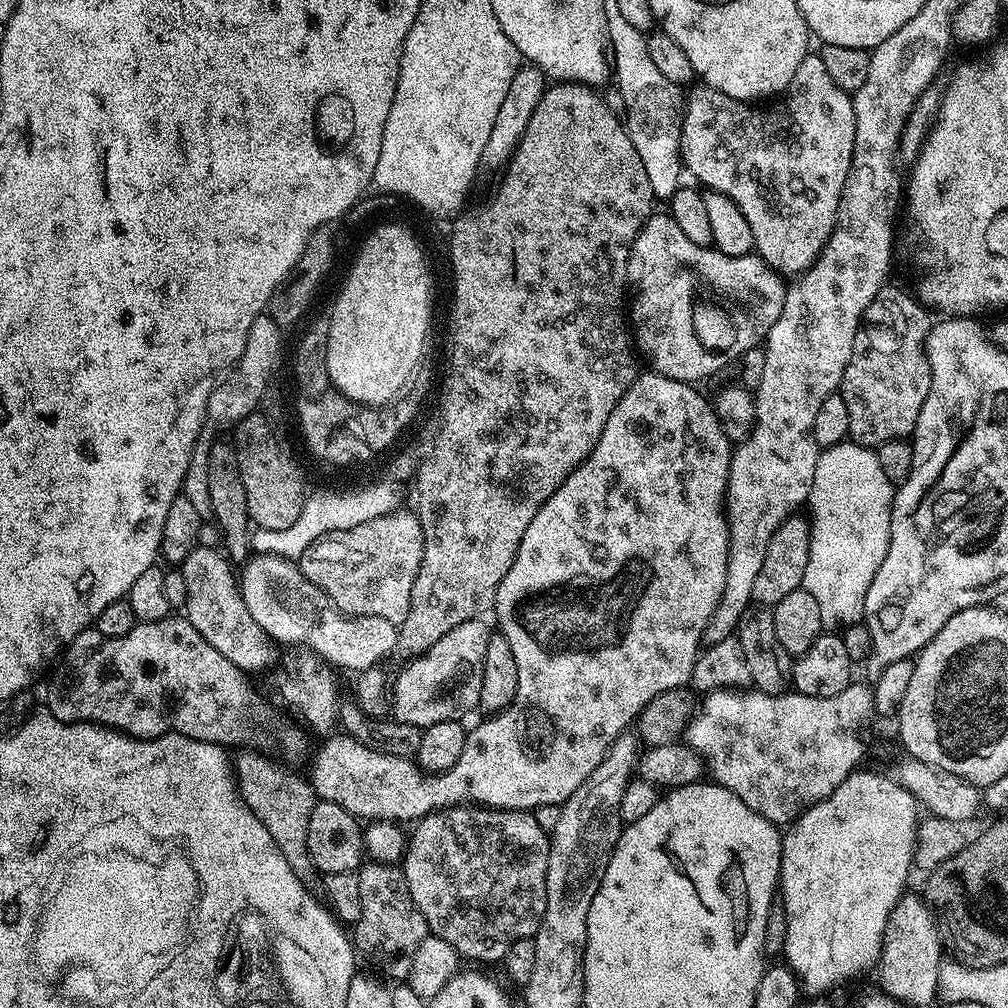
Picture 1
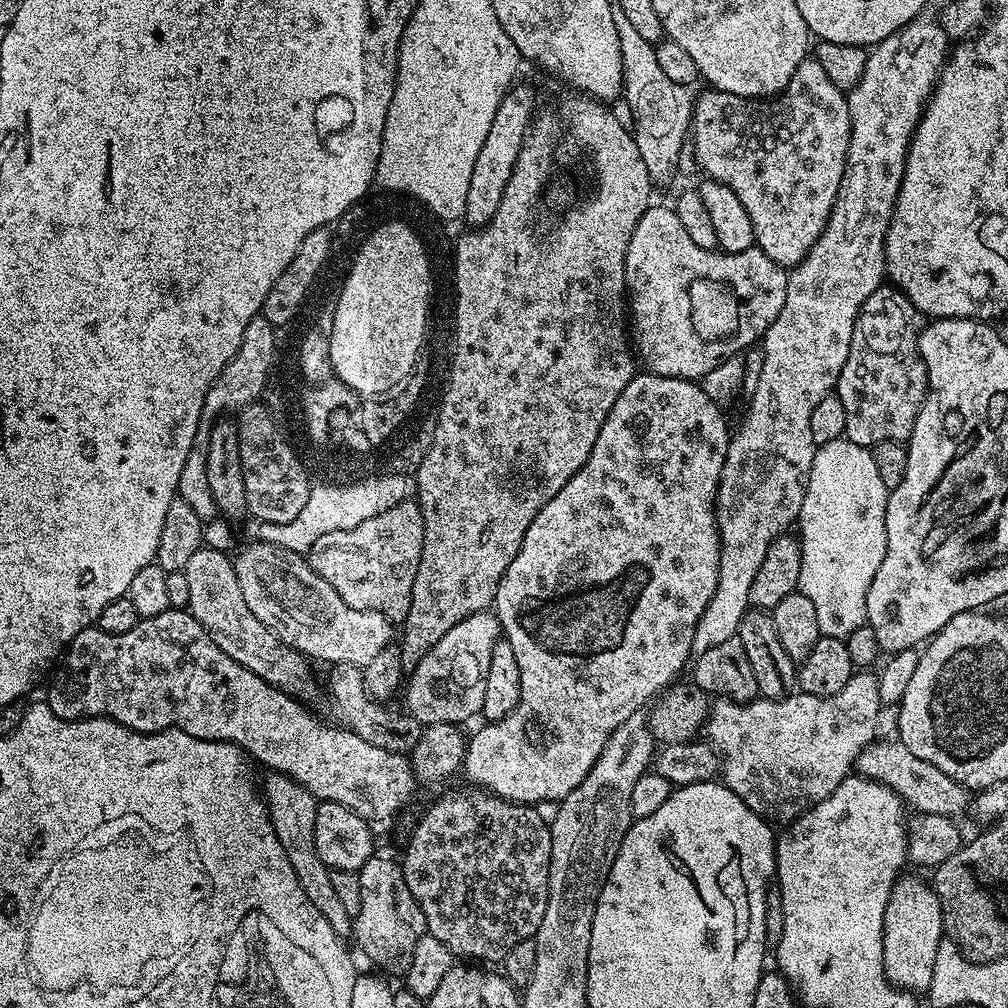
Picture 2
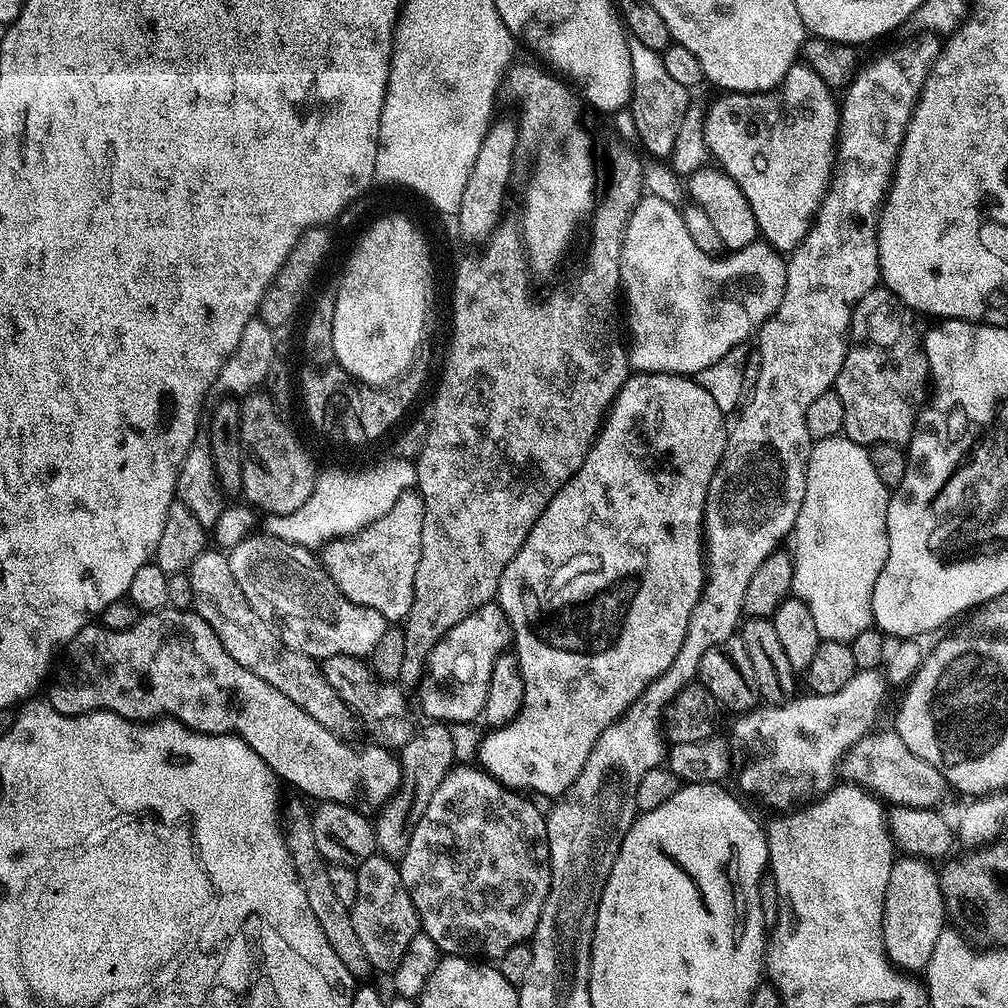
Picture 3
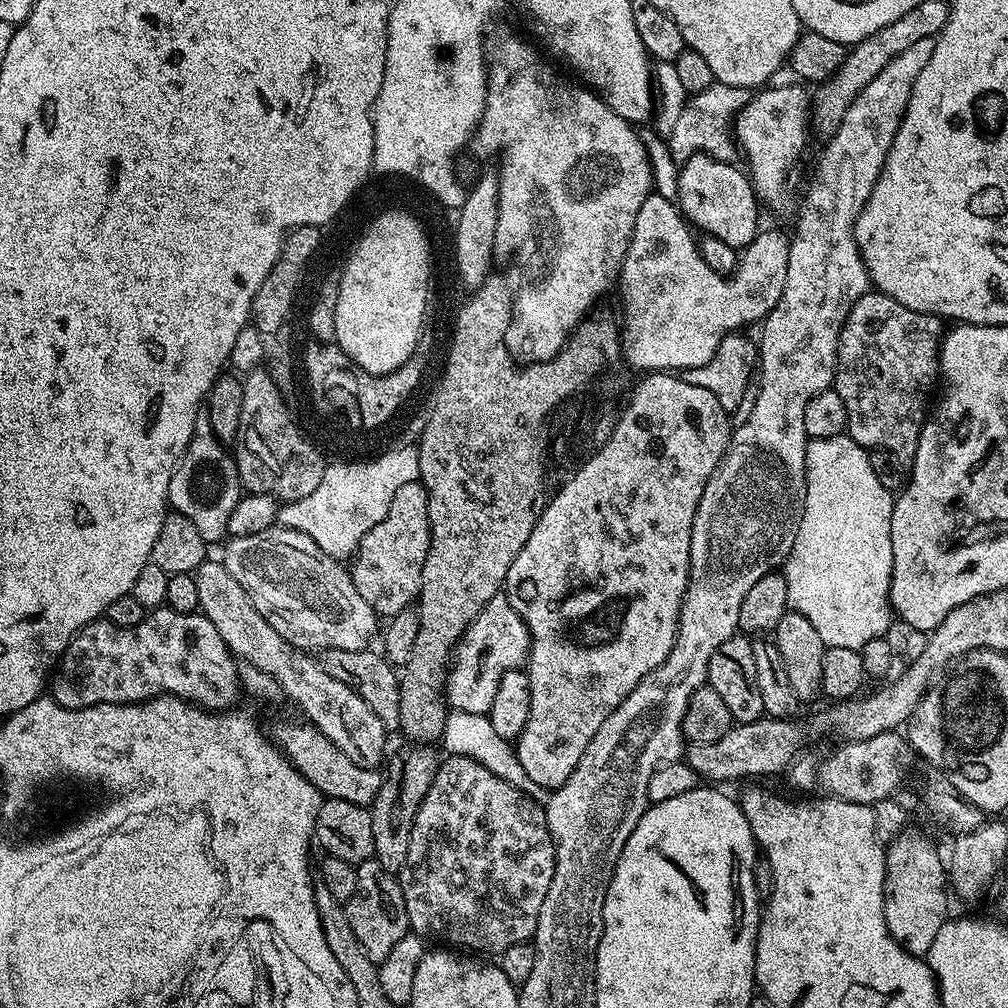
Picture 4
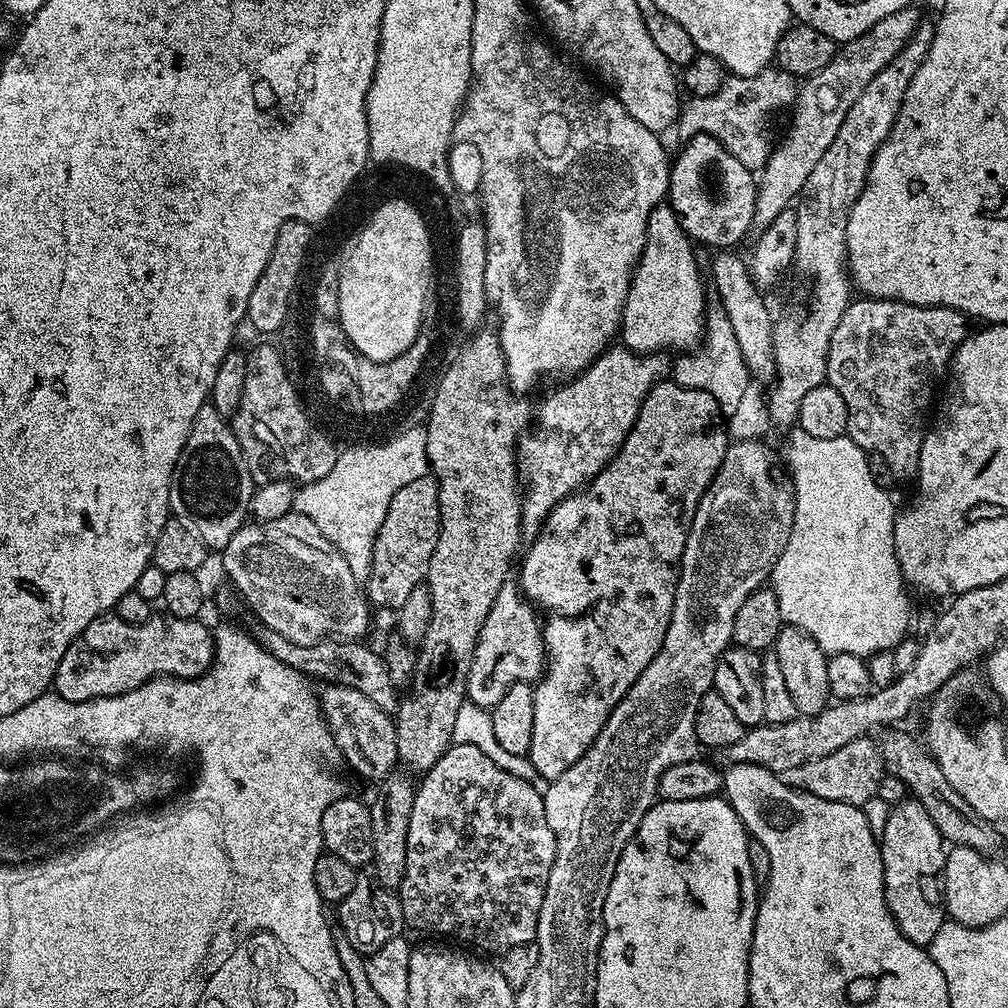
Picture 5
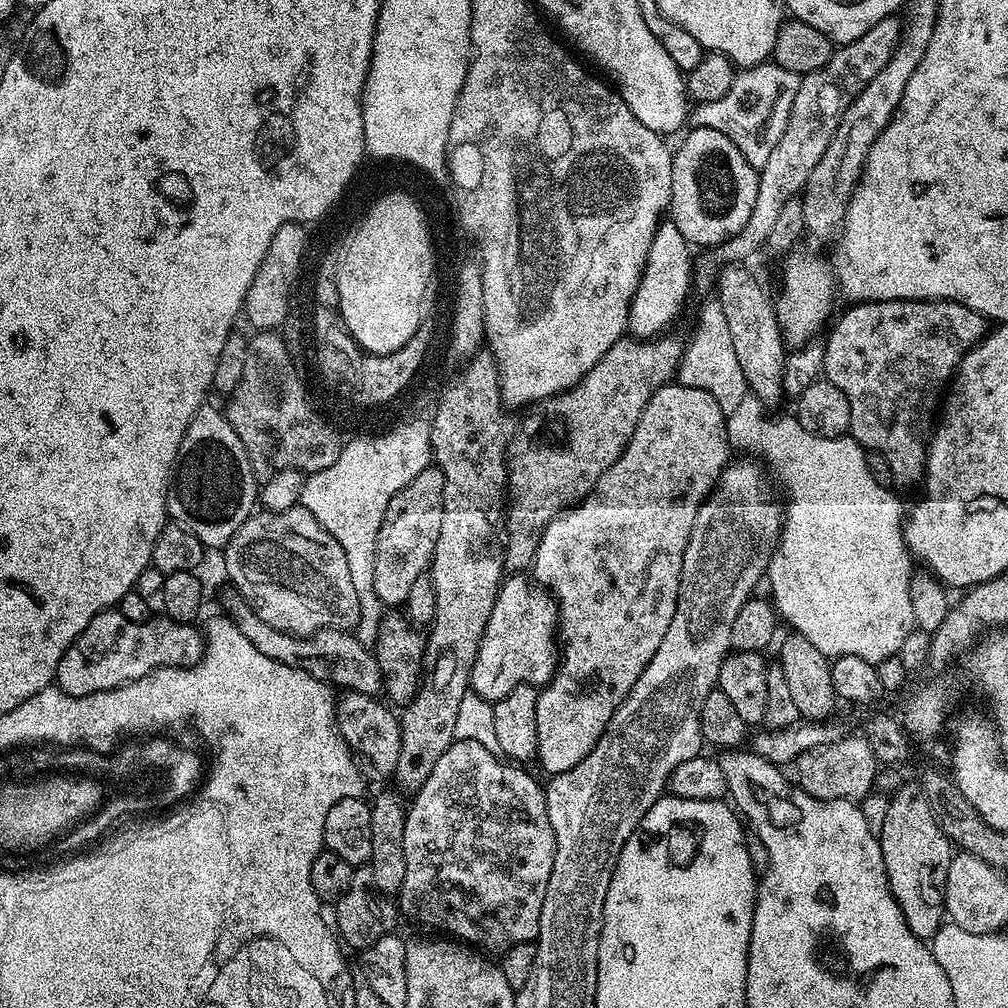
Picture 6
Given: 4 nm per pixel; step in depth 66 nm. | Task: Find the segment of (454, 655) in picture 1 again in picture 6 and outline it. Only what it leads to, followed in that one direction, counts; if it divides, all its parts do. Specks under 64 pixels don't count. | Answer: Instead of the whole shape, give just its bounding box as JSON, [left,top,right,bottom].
[471,574,558,702]

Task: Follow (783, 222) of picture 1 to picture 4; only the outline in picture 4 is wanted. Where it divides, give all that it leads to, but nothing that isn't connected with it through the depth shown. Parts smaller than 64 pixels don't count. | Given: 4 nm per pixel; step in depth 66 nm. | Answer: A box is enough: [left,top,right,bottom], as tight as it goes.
[734,83,812,212]

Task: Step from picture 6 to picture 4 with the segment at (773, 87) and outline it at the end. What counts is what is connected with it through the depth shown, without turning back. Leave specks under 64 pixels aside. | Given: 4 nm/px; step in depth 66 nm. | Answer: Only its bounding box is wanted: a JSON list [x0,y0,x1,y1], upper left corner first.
[666,82,750,165]

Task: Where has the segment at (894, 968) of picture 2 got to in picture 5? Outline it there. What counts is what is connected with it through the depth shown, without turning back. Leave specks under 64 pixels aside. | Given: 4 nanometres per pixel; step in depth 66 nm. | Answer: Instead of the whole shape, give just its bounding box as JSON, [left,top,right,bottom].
[878,798,946,946]

